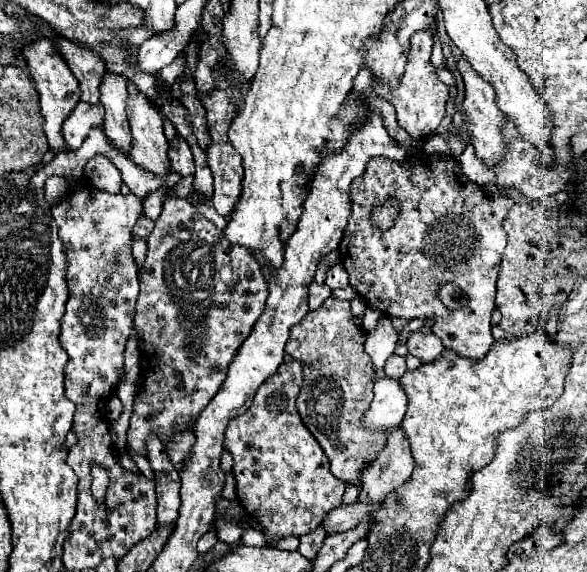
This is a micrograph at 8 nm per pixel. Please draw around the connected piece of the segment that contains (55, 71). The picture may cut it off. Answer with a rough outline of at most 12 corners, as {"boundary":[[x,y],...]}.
{"boundary":[[48,37],[22,47],[40,95],[50,149],[66,149],[62,121],[78,79]]}

